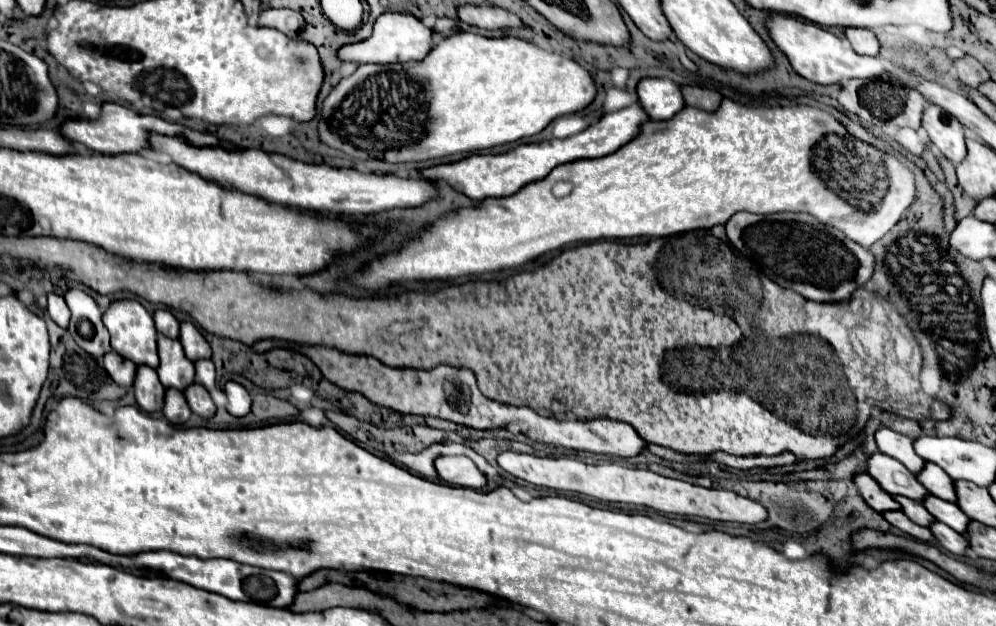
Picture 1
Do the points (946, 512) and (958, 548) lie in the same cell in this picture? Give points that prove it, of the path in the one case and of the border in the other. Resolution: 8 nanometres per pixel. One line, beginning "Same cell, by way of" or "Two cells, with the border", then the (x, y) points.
Two cells, with the border (935, 520), (940, 520), (941, 522), (943, 522), (943, 524), (946, 524), (947, 526), (953, 528), (955, 532), (959, 532), (959, 534), (965, 535)

